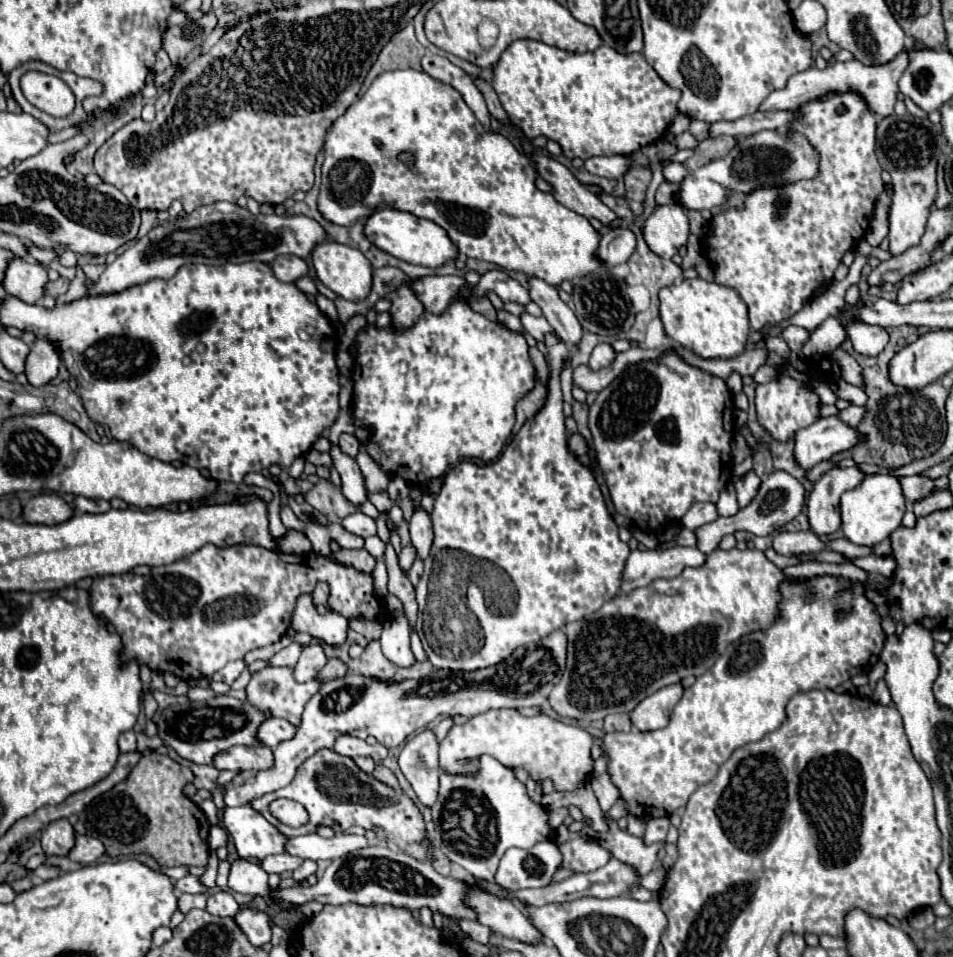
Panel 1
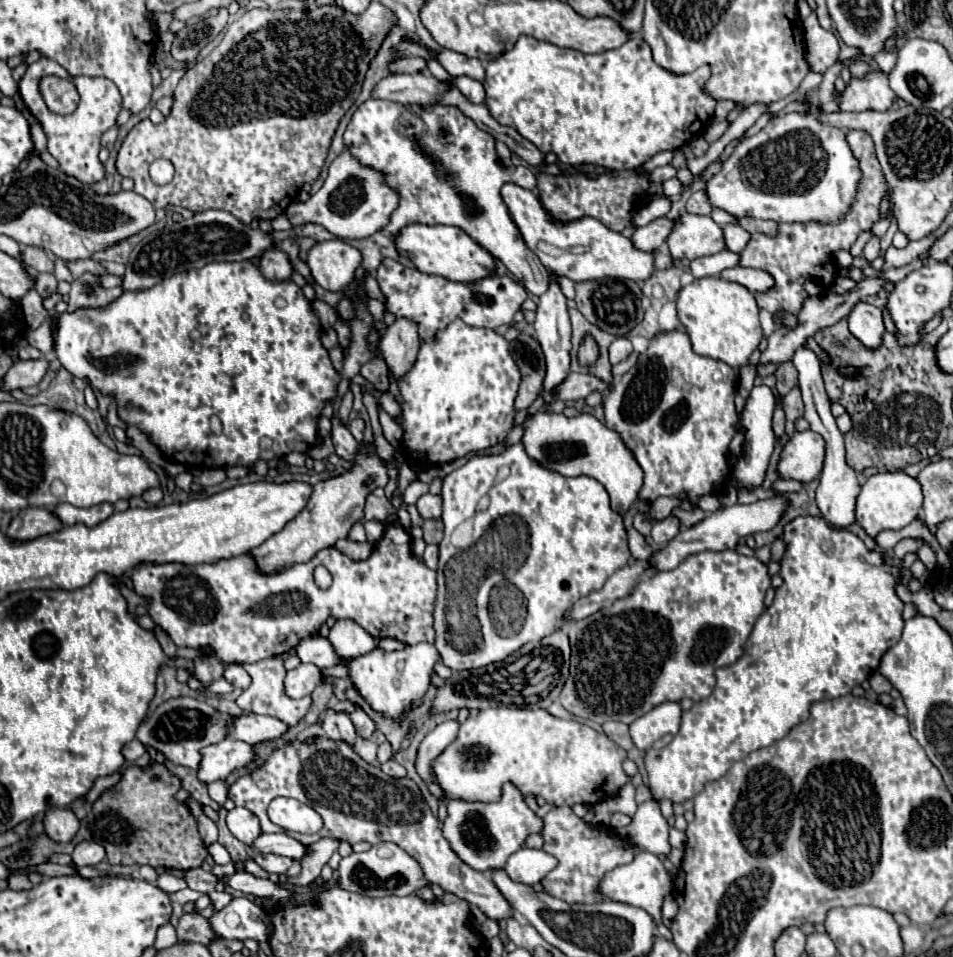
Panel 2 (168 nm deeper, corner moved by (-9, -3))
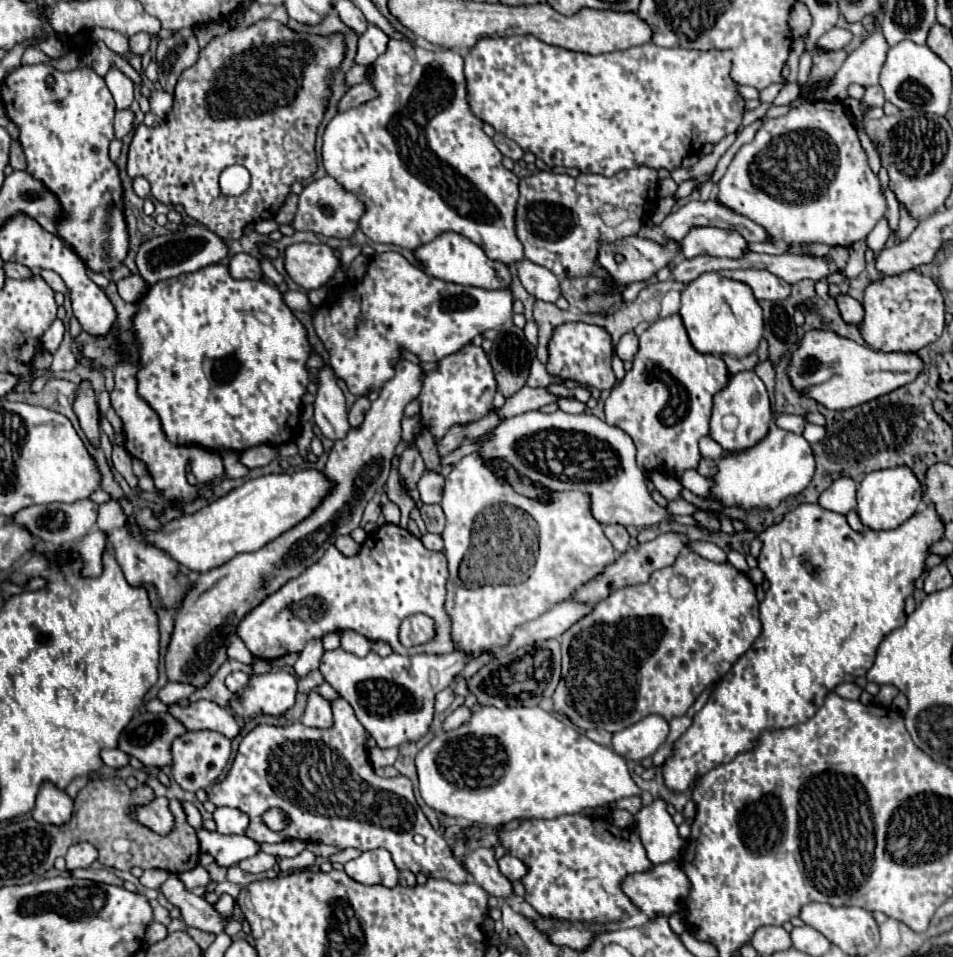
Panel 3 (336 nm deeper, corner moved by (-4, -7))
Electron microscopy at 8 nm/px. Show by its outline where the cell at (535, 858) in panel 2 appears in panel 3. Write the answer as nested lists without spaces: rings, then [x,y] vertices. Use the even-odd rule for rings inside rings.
[[[503,856],[503,858],[499,860],[499,870],[501,870],[511,882],[515,882],[515,880],[521,880],[521,878],[527,874],[527,864],[525,864],[523,860],[515,858],[515,856]]]

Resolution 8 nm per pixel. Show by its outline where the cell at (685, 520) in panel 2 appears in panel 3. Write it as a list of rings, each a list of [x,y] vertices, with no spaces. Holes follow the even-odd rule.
[[[539,410],[527,412],[515,418],[505,418],[503,424],[495,426],[491,436],[483,436],[483,446],[481,446],[481,456],[491,460],[507,460],[509,468],[499,470],[499,474],[509,480],[515,490],[521,494],[531,494],[537,496],[537,488],[533,486],[523,486],[517,482],[517,474],[525,474],[531,480],[537,480],[545,488],[551,490],[585,490],[591,496],[591,512],[601,524],[623,524],[623,526],[653,526],[653,524],[663,524],[671,522],[671,512],[657,504],[647,486],[643,472],[635,464],[635,444],[629,434],[625,434],[621,428],[609,426],[607,422],[599,420],[593,414],[565,414],[563,410],[557,410],[553,414],[543,414]]]

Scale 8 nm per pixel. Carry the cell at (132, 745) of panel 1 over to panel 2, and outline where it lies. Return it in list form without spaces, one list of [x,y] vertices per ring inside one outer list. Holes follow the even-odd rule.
[[[132,740],[132,742],[128,742],[126,746],[124,746],[124,750],[122,750],[122,756],[126,758],[126,760],[138,760],[142,754],[144,754],[146,750],[144,750],[144,746],[138,742],[138,740]]]

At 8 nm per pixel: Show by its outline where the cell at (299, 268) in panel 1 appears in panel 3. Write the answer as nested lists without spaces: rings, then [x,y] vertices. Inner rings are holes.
[[[235,254],[229,262],[229,270],[233,278],[247,278],[247,280],[263,280],[265,274],[261,270],[261,260],[251,254]]]

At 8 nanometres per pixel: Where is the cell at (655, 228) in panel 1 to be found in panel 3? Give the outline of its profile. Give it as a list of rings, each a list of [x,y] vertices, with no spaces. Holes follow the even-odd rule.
[[[693,226],[689,234],[681,240],[683,258],[695,258],[701,254],[741,258],[745,248],[747,248],[747,242],[741,234],[735,234],[733,230],[719,230],[709,226]]]

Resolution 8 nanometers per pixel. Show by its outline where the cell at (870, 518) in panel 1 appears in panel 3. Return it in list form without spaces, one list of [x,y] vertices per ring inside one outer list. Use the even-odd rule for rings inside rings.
[[[907,466],[871,472],[863,478],[863,482],[857,488],[857,514],[863,526],[871,530],[893,530],[907,522],[917,512],[921,492],[923,488],[919,480],[915,478],[915,474],[911,474],[911,470],[907,470]]]

